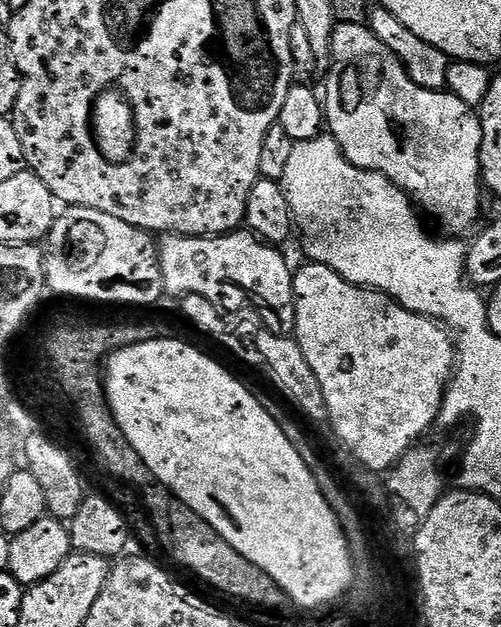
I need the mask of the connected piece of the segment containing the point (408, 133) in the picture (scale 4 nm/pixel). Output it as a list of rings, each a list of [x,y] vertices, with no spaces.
[[[337,23],[334,34],[332,35],[330,65],[331,64],[332,73],[328,76],[328,93],[323,93],[322,96],[324,119],[326,121],[327,131],[338,142],[338,146],[343,150],[345,158],[354,166],[382,174],[391,184],[398,185],[403,192],[408,193],[409,197],[411,197],[421,209],[424,207],[425,210],[448,231],[445,233],[464,234],[460,232],[466,231],[480,216],[480,192],[482,193],[482,185],[480,182],[478,150],[482,146],[482,126],[480,125],[480,117],[477,109],[472,108],[466,102],[462,102],[462,98],[453,96],[452,93],[447,90],[435,92],[434,90],[423,88],[415,84],[410,78],[410,74],[406,74],[406,70],[398,62],[398,58],[395,54],[390,50],[386,50],[386,46],[382,46],[382,42],[378,42],[378,38],[372,33],[371,27],[363,24]]]

